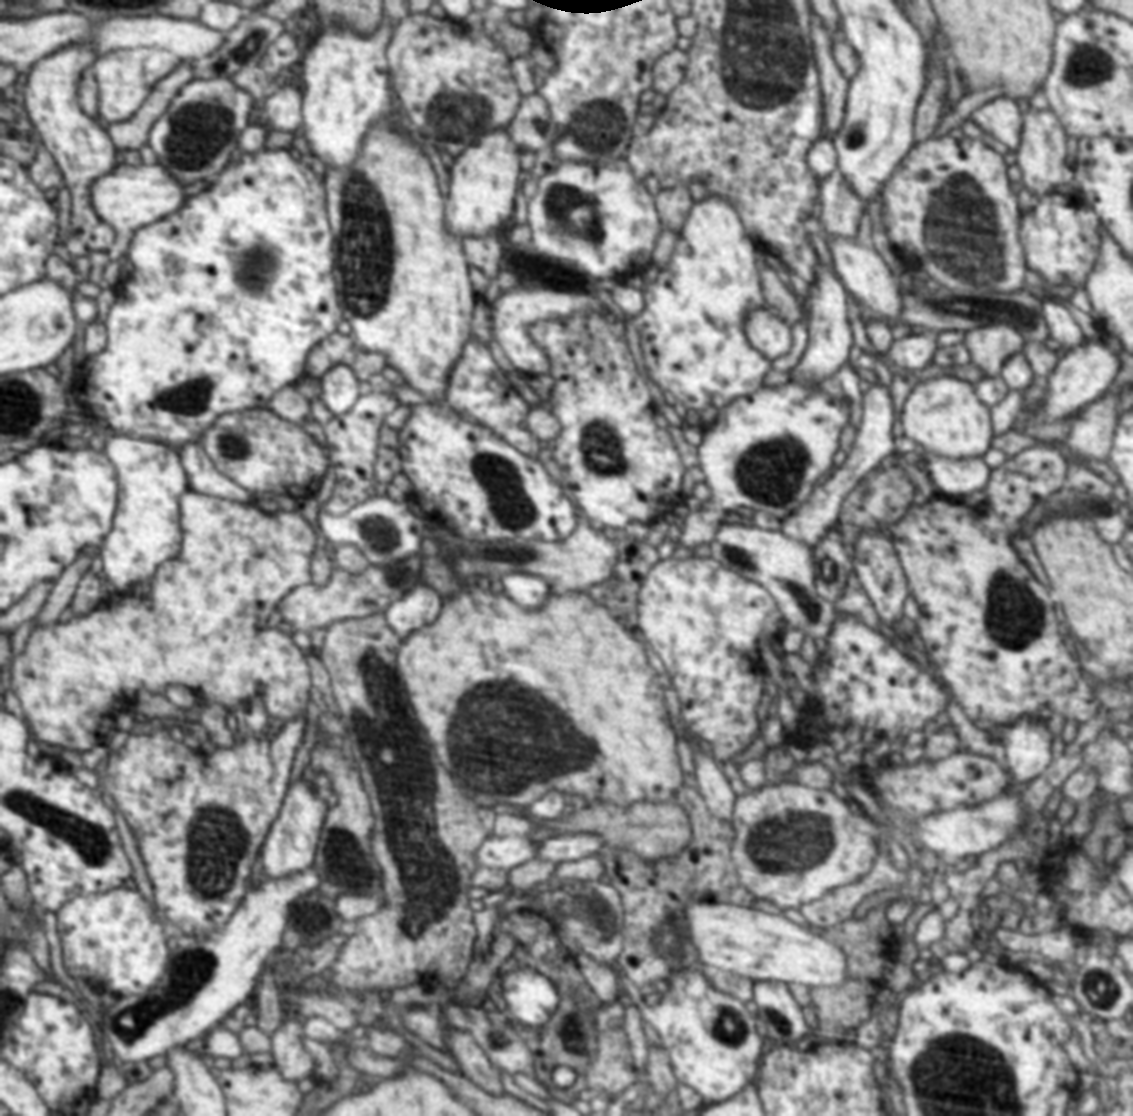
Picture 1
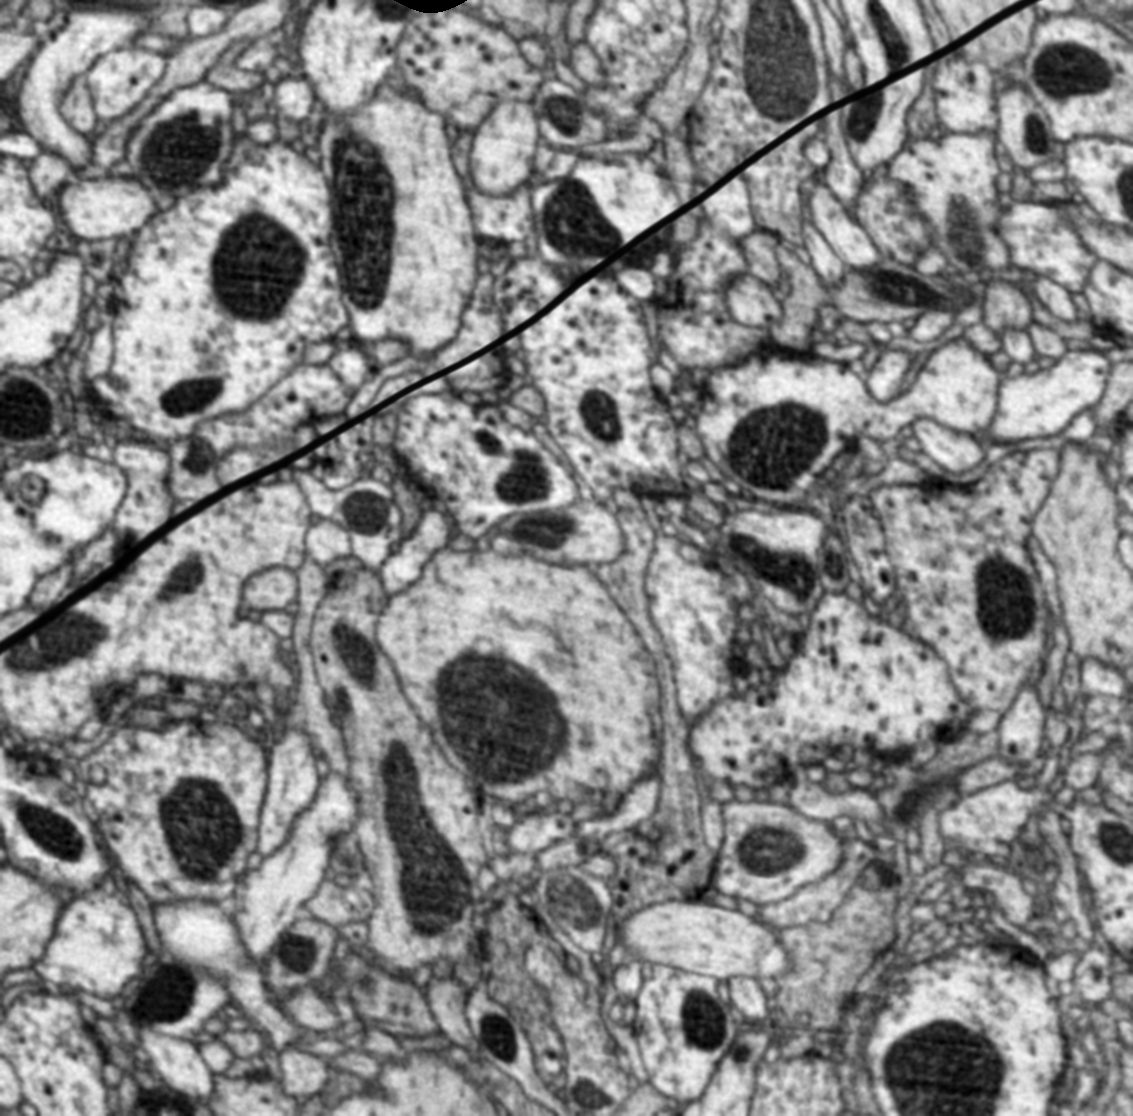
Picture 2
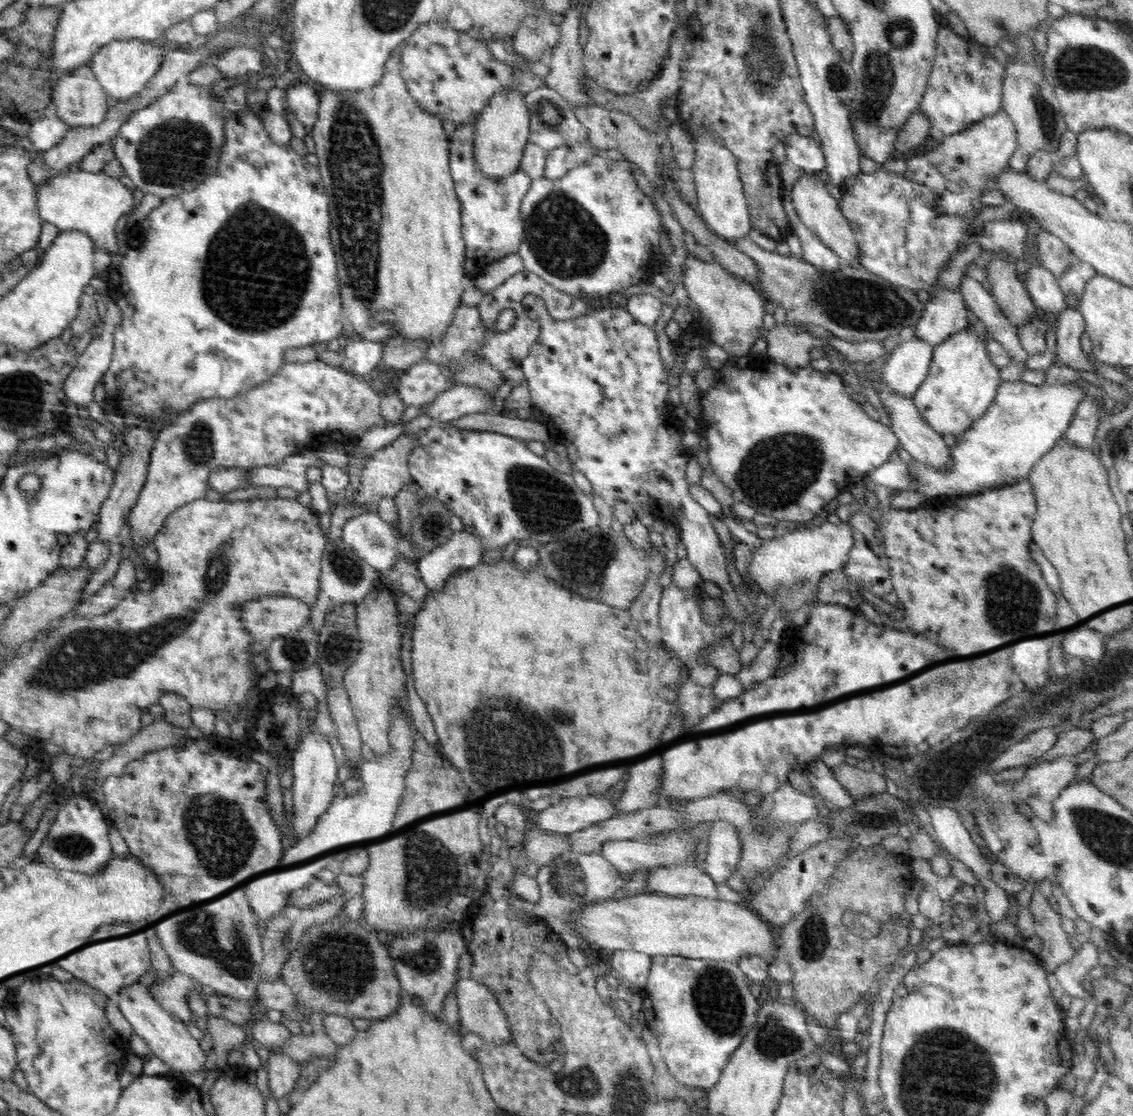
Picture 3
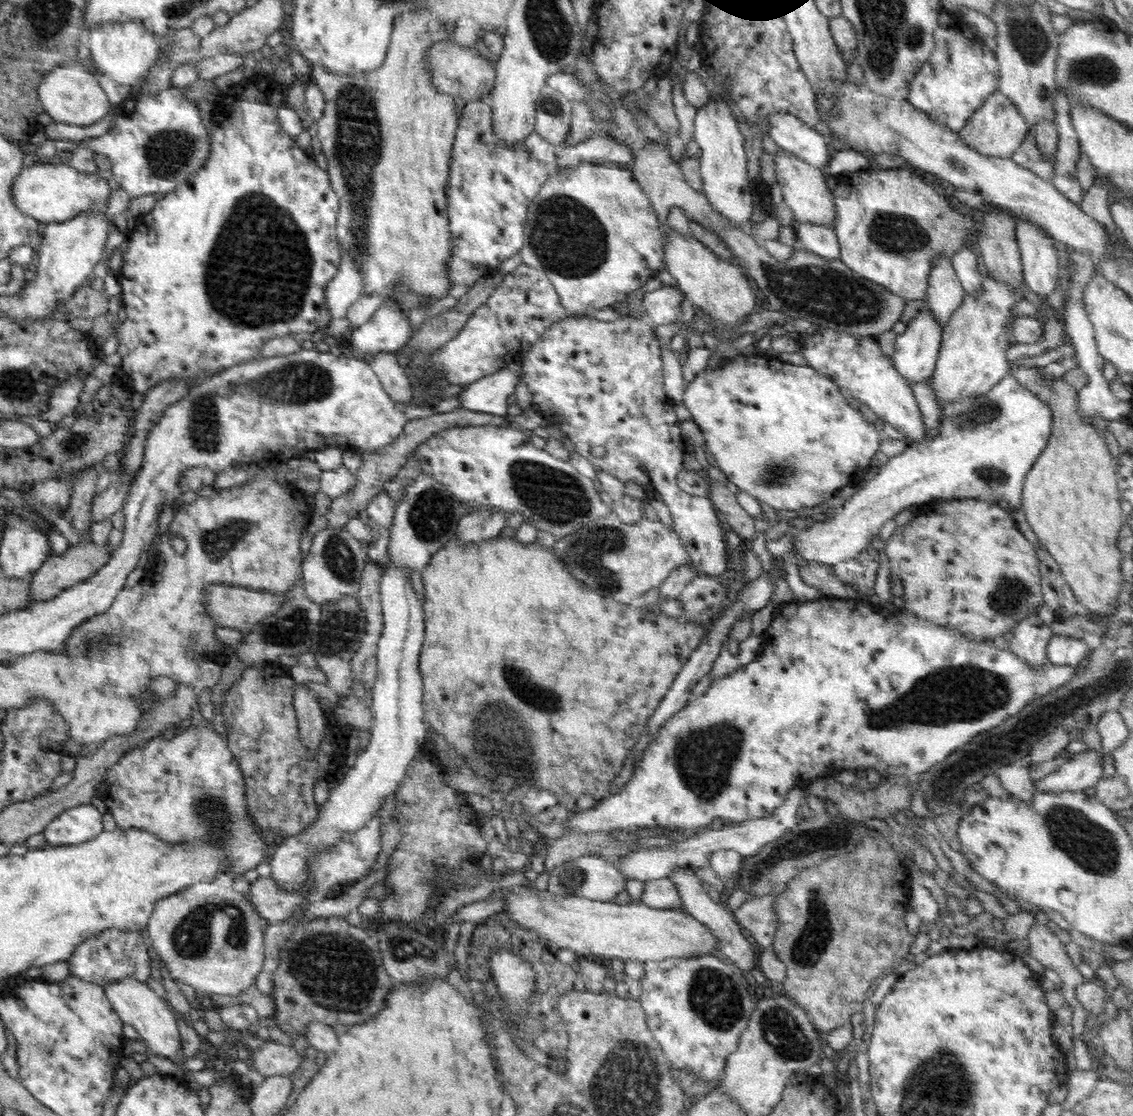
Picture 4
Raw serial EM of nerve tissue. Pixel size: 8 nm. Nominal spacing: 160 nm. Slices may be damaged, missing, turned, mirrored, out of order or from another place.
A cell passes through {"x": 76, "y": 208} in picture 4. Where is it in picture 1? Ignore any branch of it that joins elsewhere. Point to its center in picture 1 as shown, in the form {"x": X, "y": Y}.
{"x": 133, "y": 197}

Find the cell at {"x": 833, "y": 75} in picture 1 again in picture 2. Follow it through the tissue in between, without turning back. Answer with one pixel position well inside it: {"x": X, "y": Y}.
{"x": 832, "y": 31}

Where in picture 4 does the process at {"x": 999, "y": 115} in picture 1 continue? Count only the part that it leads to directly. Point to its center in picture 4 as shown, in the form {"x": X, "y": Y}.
{"x": 962, "y": 72}

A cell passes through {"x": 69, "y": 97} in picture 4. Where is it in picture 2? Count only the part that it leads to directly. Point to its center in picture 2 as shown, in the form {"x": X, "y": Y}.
{"x": 78, "y": 109}

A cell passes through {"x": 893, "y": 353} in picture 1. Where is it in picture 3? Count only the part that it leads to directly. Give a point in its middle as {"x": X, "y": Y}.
{"x": 946, "y": 312}

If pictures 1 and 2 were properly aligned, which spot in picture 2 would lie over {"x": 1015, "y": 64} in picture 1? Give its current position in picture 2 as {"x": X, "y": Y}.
{"x": 1002, "y": 68}

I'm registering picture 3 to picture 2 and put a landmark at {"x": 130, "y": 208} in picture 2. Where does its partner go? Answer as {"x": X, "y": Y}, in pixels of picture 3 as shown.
{"x": 133, "y": 202}

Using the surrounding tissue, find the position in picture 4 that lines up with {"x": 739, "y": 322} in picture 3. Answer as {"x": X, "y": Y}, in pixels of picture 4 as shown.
{"x": 740, "y": 321}

